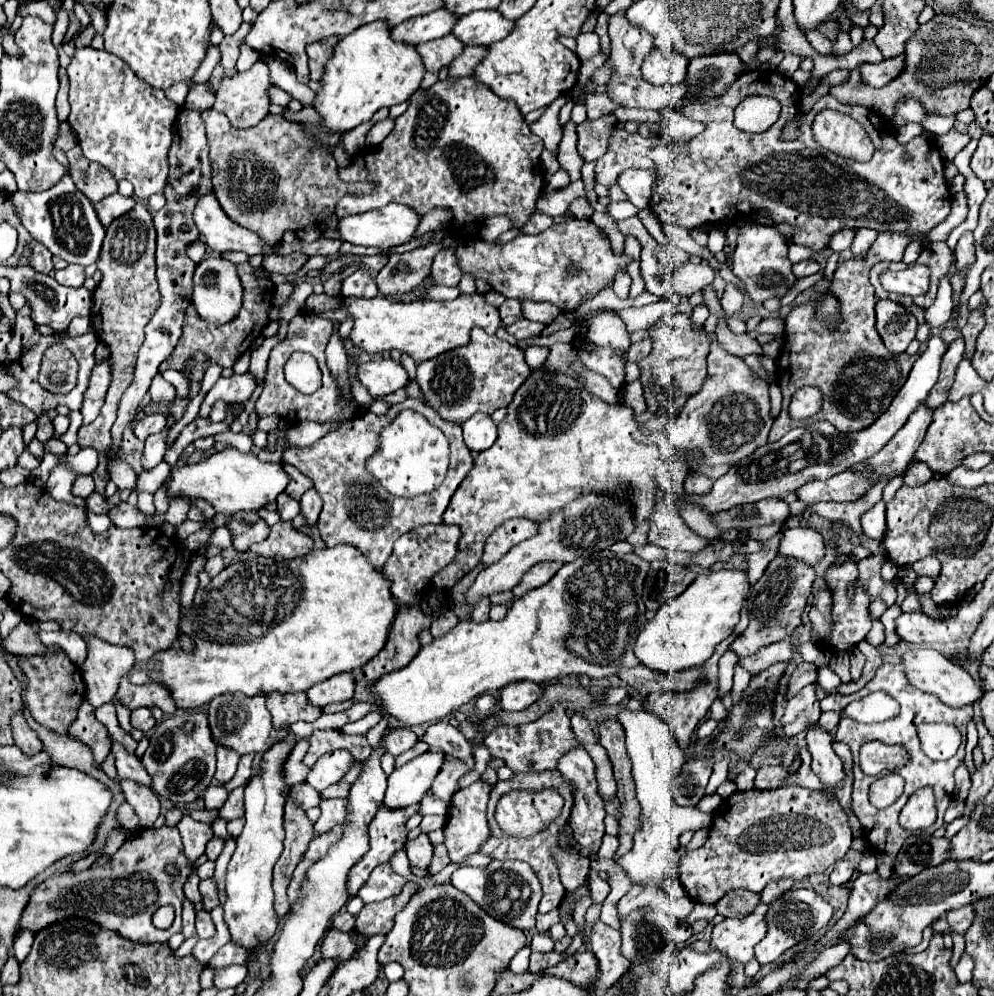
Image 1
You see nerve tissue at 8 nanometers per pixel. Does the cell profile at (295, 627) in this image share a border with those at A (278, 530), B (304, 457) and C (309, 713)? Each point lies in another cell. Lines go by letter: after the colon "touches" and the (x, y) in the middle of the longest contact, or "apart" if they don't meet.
A: touches (281, 557)
B: touches (359, 551)
C: touches (286, 693)

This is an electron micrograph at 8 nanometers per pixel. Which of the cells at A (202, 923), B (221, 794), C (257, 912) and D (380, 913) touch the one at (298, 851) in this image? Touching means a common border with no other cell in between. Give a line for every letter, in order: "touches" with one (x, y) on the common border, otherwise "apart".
A: apart
B: apart
C: touches (276, 862)
D: apart

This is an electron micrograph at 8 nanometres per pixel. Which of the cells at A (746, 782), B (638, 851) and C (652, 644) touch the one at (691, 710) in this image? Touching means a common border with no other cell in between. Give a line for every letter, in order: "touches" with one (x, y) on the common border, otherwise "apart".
A: apart
B: touches (668, 726)
C: touches (714, 650)

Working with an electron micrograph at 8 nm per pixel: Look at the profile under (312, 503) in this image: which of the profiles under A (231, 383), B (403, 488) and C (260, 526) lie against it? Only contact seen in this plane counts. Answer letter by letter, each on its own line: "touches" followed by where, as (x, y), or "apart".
A: apart
B: apart
C: apart

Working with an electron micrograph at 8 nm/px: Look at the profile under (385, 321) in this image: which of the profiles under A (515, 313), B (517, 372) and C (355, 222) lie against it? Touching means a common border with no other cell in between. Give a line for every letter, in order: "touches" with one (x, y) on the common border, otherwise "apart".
A: touches (499, 316)
B: touches (459, 346)
C: apart

